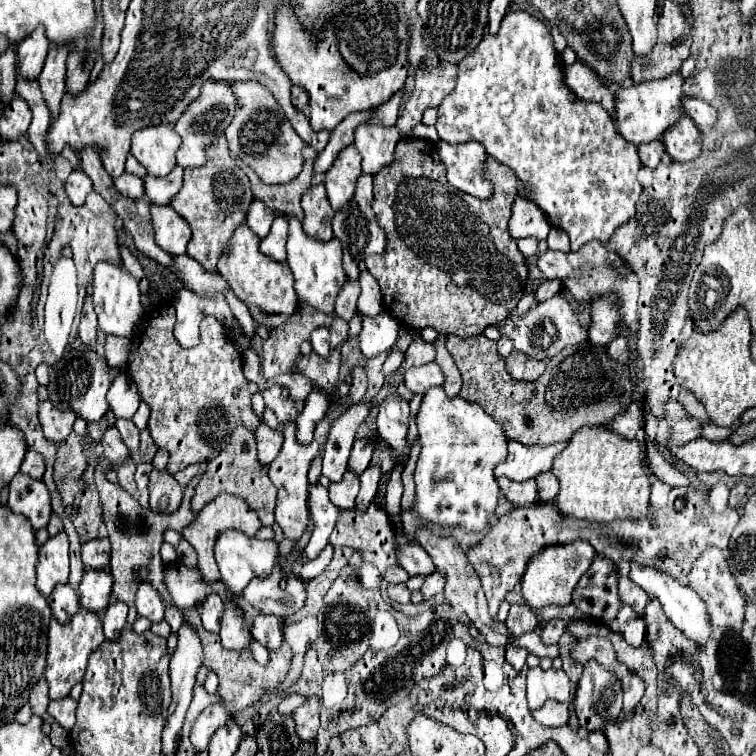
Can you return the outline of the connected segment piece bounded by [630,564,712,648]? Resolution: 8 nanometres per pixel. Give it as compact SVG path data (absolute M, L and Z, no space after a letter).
M632 564L630 568L630 578L636 580L636 584L640 584L644 590L650 590L662 604L666 616L672 620L672 624L682 630L686 634L686 638L694 644L694 648L704 648L704 644L708 642L708 638L712 636L712 624L708 622L710 618L706 616L706 604L704 600L692 592L692 588L688 586L682 586L680 582L672 580L670 576L654 570L654 568L644 568L644 566L638 566L638 564Z

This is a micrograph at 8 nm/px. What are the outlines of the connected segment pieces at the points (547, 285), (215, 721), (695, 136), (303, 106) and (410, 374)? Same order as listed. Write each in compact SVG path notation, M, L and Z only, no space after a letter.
M544 280L544 282L536 288L536 302L550 300L550 298L556 296L560 290L562 290L560 280Z
M216 702L212 706L208 706L196 720L194 728L192 728L192 734L190 734L190 740L196 748L196 752L206 752L208 750L208 744L210 744L210 738L212 734L226 726L226 722L230 720L230 714L224 706L224 702Z
M684 116L684 120L676 124L676 128L670 128L662 140L666 144L668 154L676 162L696 160L702 152L702 132L688 116Z
M292 86L292 102L296 104L296 108L308 112L308 100L308 92L302 86Z
M430 362L430 364L424 364L420 368L410 368L404 376L404 384L414 394L424 396L430 388L444 384L444 374L436 362Z

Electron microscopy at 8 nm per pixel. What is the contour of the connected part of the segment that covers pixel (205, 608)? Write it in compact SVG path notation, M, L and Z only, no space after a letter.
M210 594L200 606L200 616L202 616L202 626L208 632L218 632L222 616L222 598L218 594Z

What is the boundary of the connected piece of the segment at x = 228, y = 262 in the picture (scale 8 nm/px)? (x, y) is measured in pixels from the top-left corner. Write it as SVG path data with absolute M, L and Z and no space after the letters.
M242 224L234 232L224 256L220 256L218 272L226 278L236 298L248 306L256 324L262 324L268 330L274 330L274 328L284 326L286 320L290 320L296 314L298 300L296 300L296 292L292 286L292 272L288 264L276 262L268 258L266 254L262 254L260 238L246 224Z

